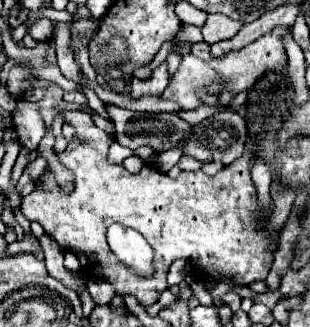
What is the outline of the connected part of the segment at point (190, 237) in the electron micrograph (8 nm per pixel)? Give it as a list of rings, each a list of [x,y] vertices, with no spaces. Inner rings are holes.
[[[61,111],[63,123],[71,125],[75,129],[73,139],[67,143],[67,149],[61,153],[55,153],[59,163],[67,167],[73,175],[73,191],[65,193],[59,183],[55,181],[55,175],[51,167],[39,175],[35,183],[35,191],[27,197],[23,197],[21,213],[29,221],[37,221],[43,225],[45,233],[59,243],[61,249],[71,251],[77,255],[81,263],[81,273],[85,273],[89,279],[105,279],[109,281],[119,295],[133,295],[143,307],[153,305],[159,301],[161,293],[167,289],[167,271],[173,261],[185,259],[191,263],[191,269],[205,281],[221,281],[231,285],[249,285],[253,281],[265,281],[273,255],[269,253],[269,239],[265,233],[265,227],[255,229],[251,225],[251,215],[257,209],[255,199],[255,187],[249,175],[249,157],[243,155],[241,159],[233,161],[231,165],[223,167],[215,177],[207,177],[203,171],[197,173],[181,173],[177,179],[169,179],[165,173],[157,171],[151,165],[145,165],[139,173],[129,173],[123,165],[109,165],[107,163],[107,149],[111,145],[111,137],[101,131],[89,113],[83,111]],[[111,223],[121,223],[125,227],[131,227],[145,235],[149,245],[155,249],[155,275],[151,279],[141,279],[127,267],[123,269],[121,263],[113,257],[109,251],[109,245],[105,241],[105,231]]]

